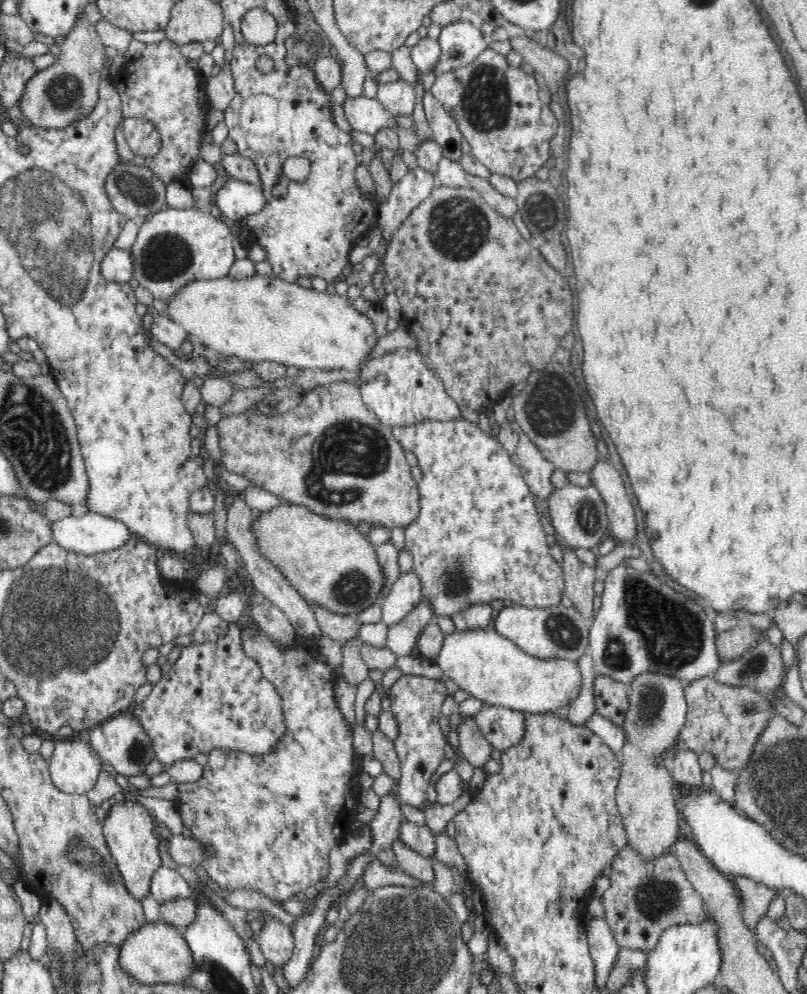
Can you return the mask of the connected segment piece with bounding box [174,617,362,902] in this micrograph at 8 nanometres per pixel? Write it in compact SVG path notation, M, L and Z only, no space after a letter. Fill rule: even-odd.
M246 617L241 621L241 624L243 624L241 626L242 649L246 651L246 655L248 655L250 659L256 661L256 663L260 665L264 678L269 680L276 687L278 694L281 696L287 729L286 735L283 737L283 740L275 746L275 752L264 757L248 755L238 751L214 750L210 753L210 759L207 764L203 766L201 780L194 783L178 783L180 794L178 798L174 800L174 804L179 808L184 826L187 826L188 829L192 831L193 836L198 837L198 839L207 846L207 852L208 850L215 852L214 857L203 859L201 865L204 866L206 874L208 874L220 888L232 892L236 889L248 887L263 892L266 896L277 902L284 902L284 900L294 898L294 896L300 894L300 892L306 892L312 884L316 884L318 881L328 876L330 851L342 840L342 834L344 834L346 826L352 822L354 810L359 810L358 795L361 789L360 777L362 776L362 772L354 767L356 763L354 763L355 750L353 746L353 731L345 724L345 719L337 707L336 701L334 701L334 695L332 695L334 694L336 678L331 671L331 667L326 662L318 661L315 658L315 654L318 653L317 641L312 638L303 638L302 636L300 640L296 642L296 646L294 646L292 650L287 650L287 648L283 650L283 648L275 646L273 640L257 626L255 620L249 620L249 618Z

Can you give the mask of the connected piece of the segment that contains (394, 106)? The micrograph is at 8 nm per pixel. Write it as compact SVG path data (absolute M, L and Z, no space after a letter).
M402 78L379 84L376 98L392 116L410 116L416 104L414 86Z

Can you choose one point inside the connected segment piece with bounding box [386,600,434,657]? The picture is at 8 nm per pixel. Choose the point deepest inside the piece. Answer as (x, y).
(401, 637)

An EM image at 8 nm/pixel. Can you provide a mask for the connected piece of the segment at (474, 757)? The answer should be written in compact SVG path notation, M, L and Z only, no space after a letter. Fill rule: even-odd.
M468 717L458 726L459 750L463 757L474 767L482 769L484 764L491 758L493 750L490 742L480 733L474 717Z

